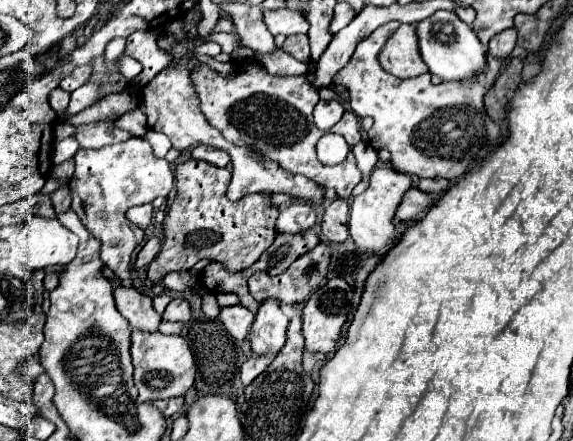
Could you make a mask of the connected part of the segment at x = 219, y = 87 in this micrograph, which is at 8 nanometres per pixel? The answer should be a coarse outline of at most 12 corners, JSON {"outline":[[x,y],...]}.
{"outline":[[254,61],[190,79],[202,113],[234,145],[350,197],[354,153],[316,157],[318,91]]}

